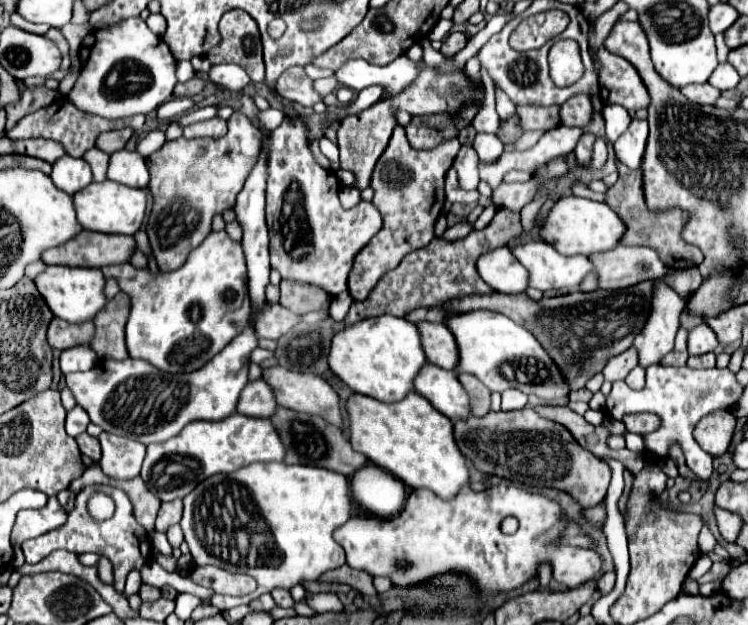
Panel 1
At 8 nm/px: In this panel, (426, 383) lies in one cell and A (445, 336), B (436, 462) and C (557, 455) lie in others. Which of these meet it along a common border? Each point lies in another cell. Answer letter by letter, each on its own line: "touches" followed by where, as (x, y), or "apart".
A: touches (439, 366)
B: touches (433, 405)
C: touches (461, 418)

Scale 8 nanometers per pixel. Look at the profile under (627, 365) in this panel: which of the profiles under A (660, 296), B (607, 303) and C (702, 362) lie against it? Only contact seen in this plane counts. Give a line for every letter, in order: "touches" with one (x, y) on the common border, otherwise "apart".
A: touches (637, 352)
B: touches (615, 356)
C: apart

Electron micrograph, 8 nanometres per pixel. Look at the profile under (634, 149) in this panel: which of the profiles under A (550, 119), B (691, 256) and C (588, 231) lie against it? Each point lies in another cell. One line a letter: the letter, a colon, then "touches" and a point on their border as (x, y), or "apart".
A: apart
B: touches (627, 165)
C: apart

